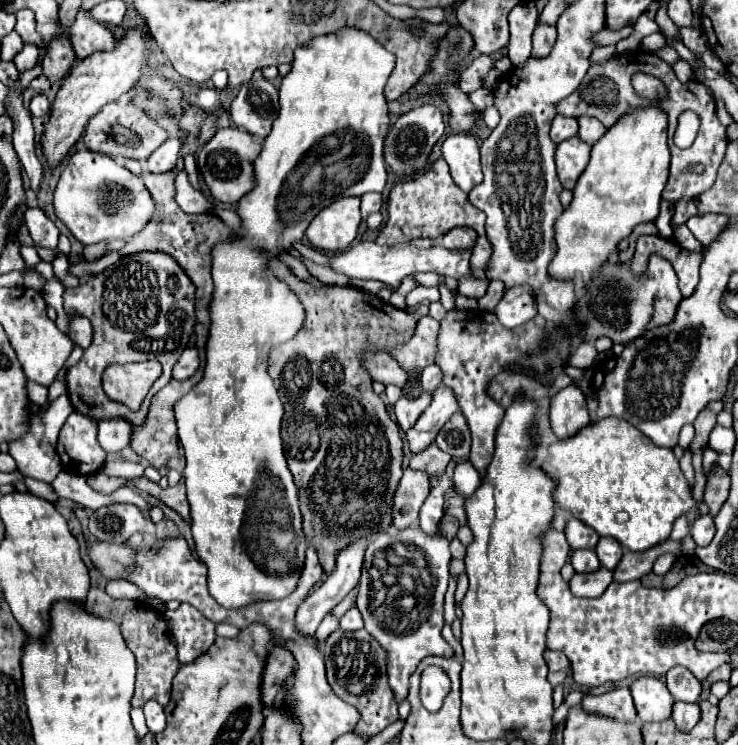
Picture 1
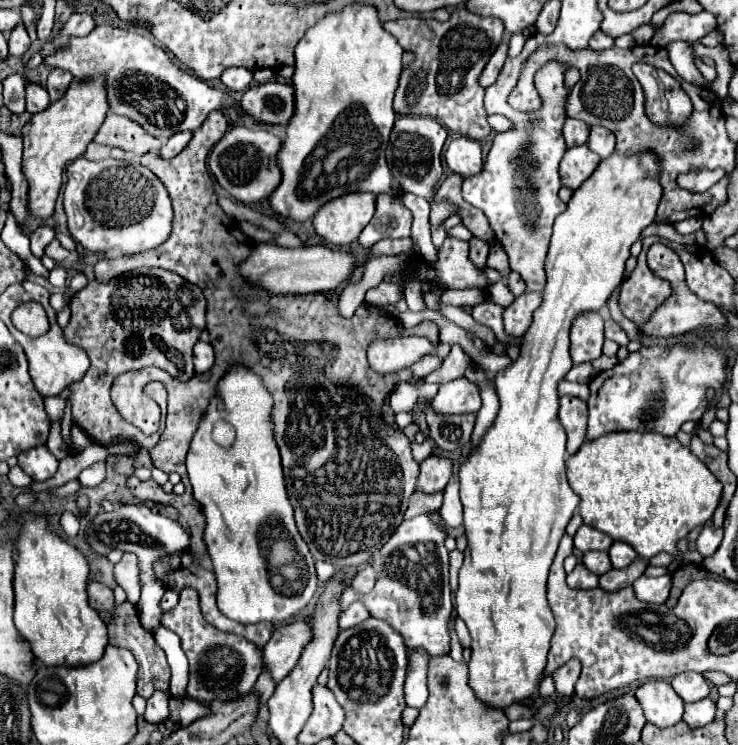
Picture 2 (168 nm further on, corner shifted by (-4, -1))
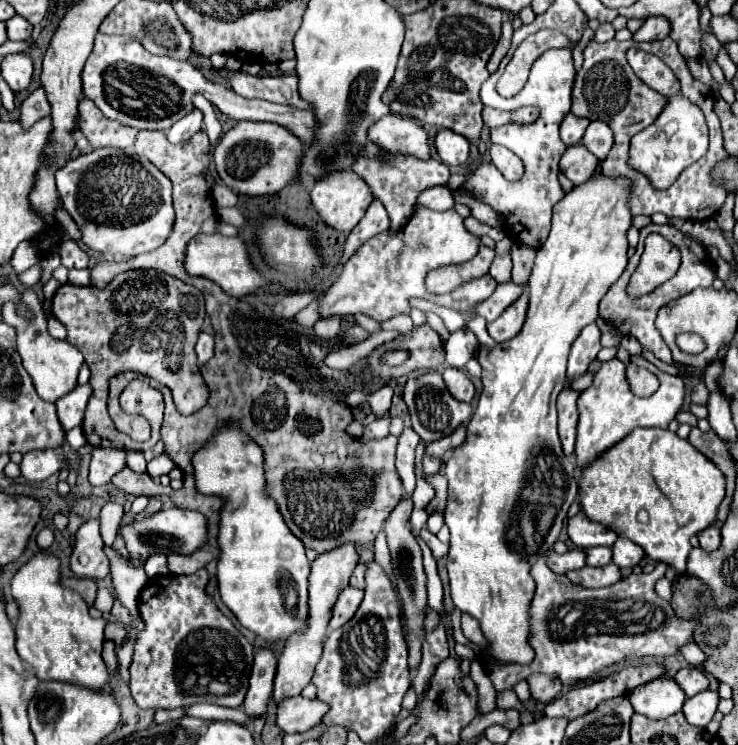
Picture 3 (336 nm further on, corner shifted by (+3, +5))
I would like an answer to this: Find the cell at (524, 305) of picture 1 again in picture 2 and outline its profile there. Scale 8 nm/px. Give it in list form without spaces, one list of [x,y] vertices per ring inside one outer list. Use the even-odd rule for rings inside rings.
[[[525,292],[503,310],[503,324],[509,336],[523,336],[531,326],[531,316],[539,308],[543,296],[539,292]]]

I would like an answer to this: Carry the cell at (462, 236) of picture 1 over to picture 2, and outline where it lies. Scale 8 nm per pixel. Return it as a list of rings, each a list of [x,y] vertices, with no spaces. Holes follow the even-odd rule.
[[[475,236],[469,240],[469,256],[477,268],[485,268],[487,252],[489,252],[489,244],[485,240],[479,240]]]

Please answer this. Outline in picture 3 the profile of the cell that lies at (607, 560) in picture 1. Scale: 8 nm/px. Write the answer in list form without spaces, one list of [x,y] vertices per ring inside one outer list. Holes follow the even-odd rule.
[[[624,538],[616,540],[612,552],[614,552],[614,564],[618,568],[634,568],[646,556],[644,550],[640,550],[640,546],[636,546],[634,542],[624,540]]]

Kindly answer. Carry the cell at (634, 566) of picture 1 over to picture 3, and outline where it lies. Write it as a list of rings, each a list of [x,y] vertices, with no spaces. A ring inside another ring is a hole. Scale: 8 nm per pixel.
[[[608,564],[604,568],[594,568],[594,566],[584,566],[580,570],[570,570],[566,578],[572,584],[584,586],[584,588],[606,588],[612,586],[614,582],[620,580],[620,568],[616,564]]]

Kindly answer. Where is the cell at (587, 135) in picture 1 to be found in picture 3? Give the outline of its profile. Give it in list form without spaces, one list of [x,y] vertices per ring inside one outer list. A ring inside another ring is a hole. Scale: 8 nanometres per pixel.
[[[600,120],[590,122],[590,126],[586,128],[586,134],[582,138],[582,144],[594,156],[598,156],[598,160],[604,160],[612,148],[612,144],[614,144],[614,136],[612,136],[610,126],[606,122],[600,122]]]

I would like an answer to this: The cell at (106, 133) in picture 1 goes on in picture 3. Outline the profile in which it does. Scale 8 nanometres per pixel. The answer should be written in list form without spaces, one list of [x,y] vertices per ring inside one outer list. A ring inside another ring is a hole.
[[[82,98],[78,110],[80,110],[80,130],[88,138],[92,148],[114,146],[124,150],[134,146],[138,130],[122,126],[120,122],[112,122],[110,118],[104,118],[104,114],[96,110],[96,104],[90,98]]]

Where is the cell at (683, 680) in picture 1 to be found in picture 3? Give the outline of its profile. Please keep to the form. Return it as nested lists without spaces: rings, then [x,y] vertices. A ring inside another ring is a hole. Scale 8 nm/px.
[[[688,666],[688,668],[678,670],[676,672],[676,682],[686,692],[686,696],[694,696],[694,694],[706,690],[708,684],[710,684],[706,672],[702,668],[696,668],[696,666]]]

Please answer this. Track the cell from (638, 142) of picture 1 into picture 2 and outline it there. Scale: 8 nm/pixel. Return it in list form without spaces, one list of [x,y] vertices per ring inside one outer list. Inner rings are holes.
[[[613,152],[607,160],[601,160],[593,176],[573,192],[567,210],[553,224],[545,262],[547,286],[543,290],[543,302],[533,314],[533,324],[523,336],[521,356],[493,378],[501,402],[499,414],[483,436],[481,446],[459,468],[463,526],[469,544],[465,562],[459,570],[455,610],[467,624],[473,640],[469,660],[471,690],[475,692],[475,698],[489,708],[533,702],[539,696],[539,684],[545,678],[549,642],[555,632],[555,618],[545,598],[547,574],[559,548],[559,540],[565,534],[565,526],[579,504],[579,496],[573,492],[565,476],[567,452],[565,430],[557,420],[557,382],[563,380],[573,366],[569,356],[571,320],[583,312],[599,310],[607,302],[613,288],[623,280],[631,244],[655,222],[655,212],[663,196],[657,166],[659,156],[655,156],[655,152],[639,152],[639,156],[619,156]]]

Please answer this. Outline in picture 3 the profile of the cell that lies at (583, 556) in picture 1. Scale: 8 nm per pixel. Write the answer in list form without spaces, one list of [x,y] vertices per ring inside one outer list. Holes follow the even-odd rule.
[[[590,548],[586,564],[590,564],[590,566],[606,566],[606,564],[610,564],[610,560],[612,560],[612,550],[610,548]]]

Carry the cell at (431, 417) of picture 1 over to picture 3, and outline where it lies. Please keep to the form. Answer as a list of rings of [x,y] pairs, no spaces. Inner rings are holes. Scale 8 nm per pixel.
[[[448,366],[442,376],[444,376],[444,382],[446,382],[448,390],[452,392],[452,396],[456,400],[460,400],[460,402],[472,402],[472,398],[476,394],[476,388],[474,388],[474,384],[472,384],[472,380],[468,378],[466,372]]]

